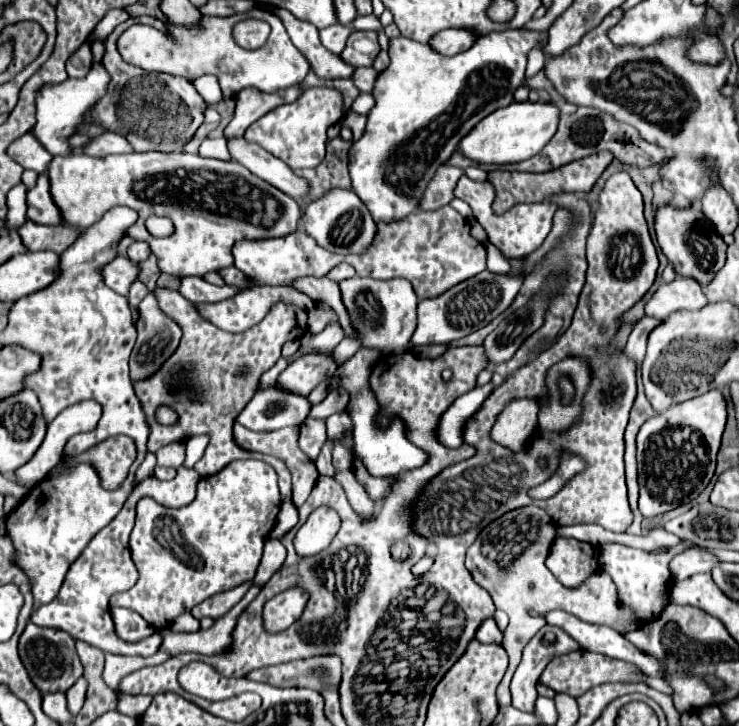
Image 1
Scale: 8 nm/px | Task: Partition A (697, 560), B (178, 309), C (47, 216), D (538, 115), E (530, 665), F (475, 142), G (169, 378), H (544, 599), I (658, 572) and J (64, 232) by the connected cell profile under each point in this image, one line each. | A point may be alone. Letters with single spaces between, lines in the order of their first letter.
A
B G
C
D F
E
H
I
J

